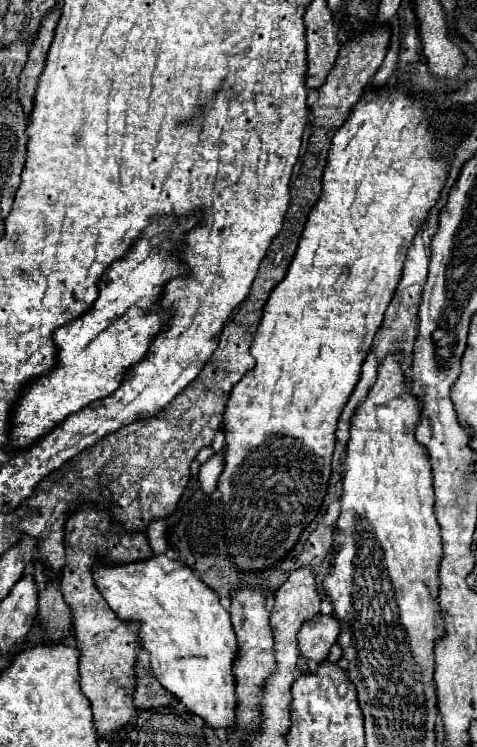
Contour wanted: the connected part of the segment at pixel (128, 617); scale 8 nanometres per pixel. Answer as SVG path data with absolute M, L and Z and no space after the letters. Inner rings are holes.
M154 555L146 561L136 561L128 565L98 565L94 571L94 581L106 603L122 621L140 623L142 647L150 653L150 665L154 677L160 685L172 693L186 711L202 717L214 731L236 729L236 681L232 665L238 657L238 643L234 629L230 625L230 613L220 605L218 595L204 585L192 569L168 559L166 555Z

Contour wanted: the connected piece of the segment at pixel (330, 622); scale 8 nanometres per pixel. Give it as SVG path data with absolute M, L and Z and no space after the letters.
M316 615L298 631L298 649L306 661L320 665L326 661L330 647L336 643L340 623L332 615Z

